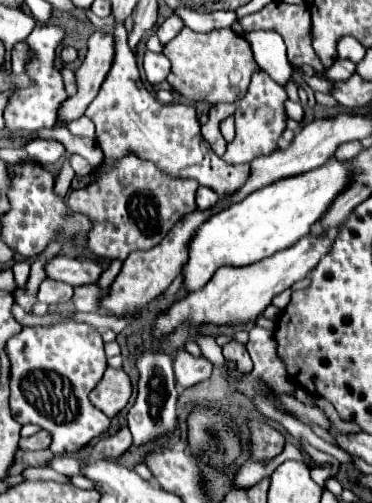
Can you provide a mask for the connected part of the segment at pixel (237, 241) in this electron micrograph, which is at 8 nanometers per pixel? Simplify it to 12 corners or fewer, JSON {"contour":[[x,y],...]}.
{"contour":[[350,167],[280,179],[212,213],[188,241],[186,293],[224,265],[290,249]]}

